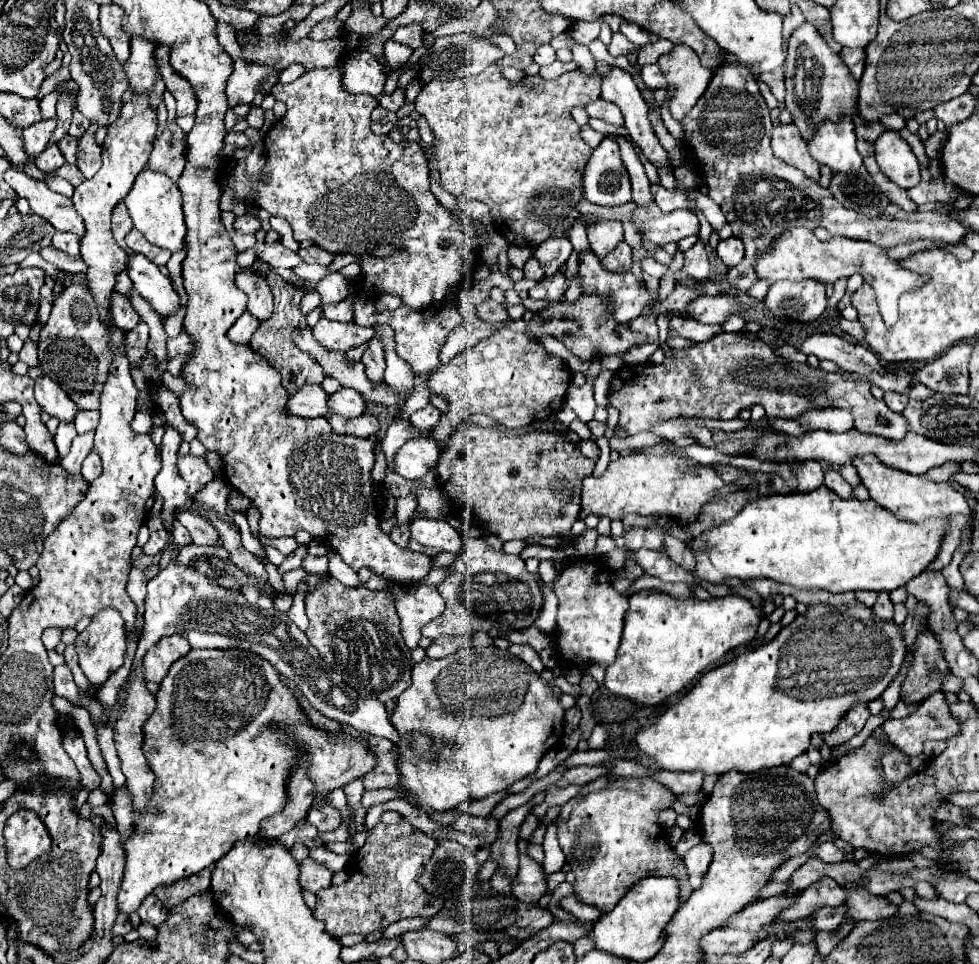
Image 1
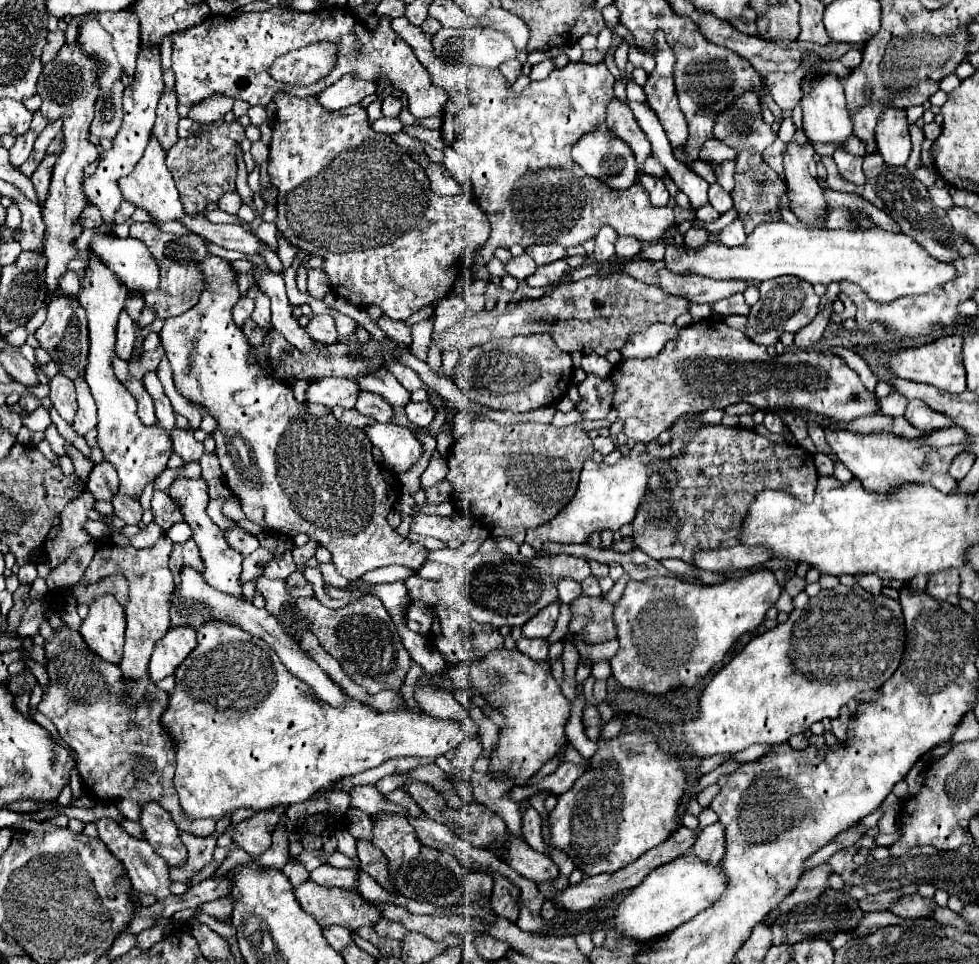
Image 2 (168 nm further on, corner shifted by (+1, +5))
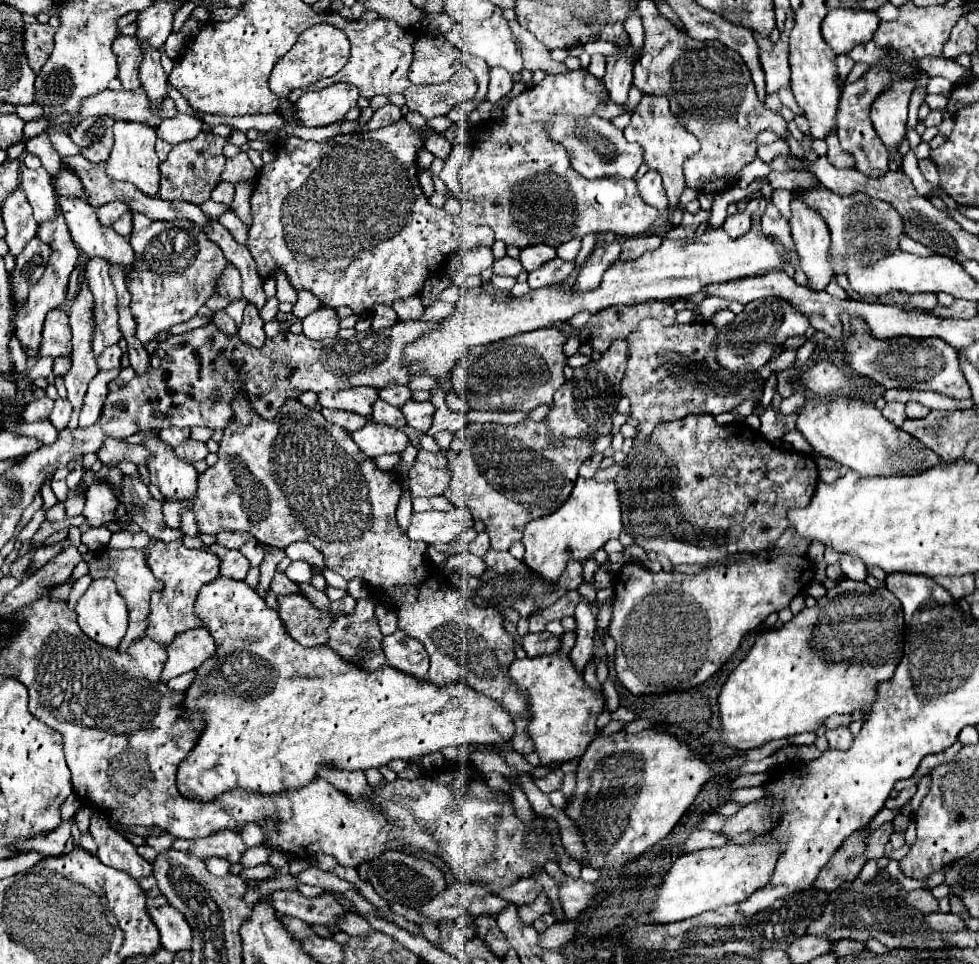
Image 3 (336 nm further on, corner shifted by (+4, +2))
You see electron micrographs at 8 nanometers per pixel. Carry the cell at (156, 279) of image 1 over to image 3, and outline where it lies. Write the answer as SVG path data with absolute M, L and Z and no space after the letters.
M61 198L59 204L61 204L61 210L65 214L65 220L67 220L67 226L69 226L69 232L71 232L71 238L73 238L75 246L81 252L85 252L87 258L95 258L95 256L103 258L111 266L119 266L125 276L135 270L135 252L133 252L133 246L129 244L127 238L119 236L113 228L107 228L107 226L99 224L93 206L89 206L83 200L73 200L73 198Z

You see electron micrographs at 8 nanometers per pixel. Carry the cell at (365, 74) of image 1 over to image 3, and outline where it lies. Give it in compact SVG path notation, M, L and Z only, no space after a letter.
M333 84L317 92L305 92L295 108L305 126L327 126L341 122L345 114L357 106L359 90L349 84Z

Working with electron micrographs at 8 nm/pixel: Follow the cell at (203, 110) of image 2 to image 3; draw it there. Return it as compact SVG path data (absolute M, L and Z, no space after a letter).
M177 114L177 118L167 118L159 124L157 136L169 144L179 144L195 138L203 130L211 130L211 126L205 124L197 114Z

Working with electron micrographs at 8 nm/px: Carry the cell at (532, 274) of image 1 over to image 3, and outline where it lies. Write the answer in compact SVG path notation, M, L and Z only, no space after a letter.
M505 256L505 258L499 258L493 262L493 272L499 276L513 276L515 278L519 272L523 272L523 266L517 258Z

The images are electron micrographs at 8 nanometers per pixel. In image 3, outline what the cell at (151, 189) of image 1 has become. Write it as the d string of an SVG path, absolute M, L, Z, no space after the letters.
M117 122L113 126L113 134L115 134L115 144L111 150L111 156L107 160L107 174L113 180L123 180L123 182L131 182L133 186L137 186L143 194L157 198L159 196L159 180L161 180L161 172L159 172L159 158L155 154L155 128L143 122Z

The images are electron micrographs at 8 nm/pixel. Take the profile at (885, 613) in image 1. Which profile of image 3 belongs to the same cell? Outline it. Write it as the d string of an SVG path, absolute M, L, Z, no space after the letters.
M845 554L845 558L841 558L839 564L841 564L841 570L843 570L845 578L855 580L855 582L865 582L865 578L867 578L867 568L865 568L865 564L863 564L859 558L849 558L849 556Z

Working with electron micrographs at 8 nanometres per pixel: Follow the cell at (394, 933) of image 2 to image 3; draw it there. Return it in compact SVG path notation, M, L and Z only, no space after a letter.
M349 912L349 916L345 916L345 920L339 920L339 930L347 932L349 936L369 936L373 932L373 926L363 918L363 916L357 916L353 912Z

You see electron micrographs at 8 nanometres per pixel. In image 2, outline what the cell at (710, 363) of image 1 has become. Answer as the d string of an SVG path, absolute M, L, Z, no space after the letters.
M708 317L698 323L690 323L682 327L676 339L668 341L660 355L648 359L628 359L612 371L616 381L614 407L618 409L618 417L626 421L624 433L626 437L642 443L654 441L662 431L666 431L680 415L692 411L706 409L726 409L732 403L746 401L756 409L796 409L802 413L820 413L832 417L836 421L848 423L860 415L876 413L874 395L862 385L856 371L852 371L846 361L834 353L814 353L814 351L798 351L770 357L764 347L752 343L742 331L728 327L722 319Z

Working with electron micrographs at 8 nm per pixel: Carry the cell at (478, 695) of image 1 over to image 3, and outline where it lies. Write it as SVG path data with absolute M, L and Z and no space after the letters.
M559 652L549 654L549 656L537 656L537 658L523 658L523 660L515 660L509 666L509 678L517 684L519 692L523 692L527 696L527 704L529 704L529 724L527 724L527 734L529 734L529 742L533 744L535 752L539 754L539 760L543 766L551 764L551 762L565 762L565 760L573 760L573 758L581 758L581 754L587 750L589 742L597 736L597 728L595 728L595 720L601 714L603 706L605 706L605 696L603 692L593 692L585 682L583 676L577 674L577 670L573 668L571 660L567 656L561 656Z

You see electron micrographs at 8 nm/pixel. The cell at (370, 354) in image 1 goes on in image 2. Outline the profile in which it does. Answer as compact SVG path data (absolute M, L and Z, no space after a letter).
M386 369L370 373L370 375L364 375L364 377L356 379L356 381L358 381L360 389L384 397L390 405L406 405L410 401L410 393Z

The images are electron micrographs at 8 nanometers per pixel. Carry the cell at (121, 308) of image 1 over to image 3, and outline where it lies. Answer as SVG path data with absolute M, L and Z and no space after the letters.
M113 344L113 346L109 346L109 350L107 352L103 352L101 356L99 356L99 360L97 360L97 366L99 366L99 370L119 370L121 368L121 348L117 346L117 344Z

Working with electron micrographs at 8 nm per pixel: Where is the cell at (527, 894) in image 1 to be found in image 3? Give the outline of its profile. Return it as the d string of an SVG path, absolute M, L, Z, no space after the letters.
M693 830L687 838L687 842L681 846L681 854L691 854L701 848L715 848L715 846L725 846L725 836L721 832L703 832L703 830Z

